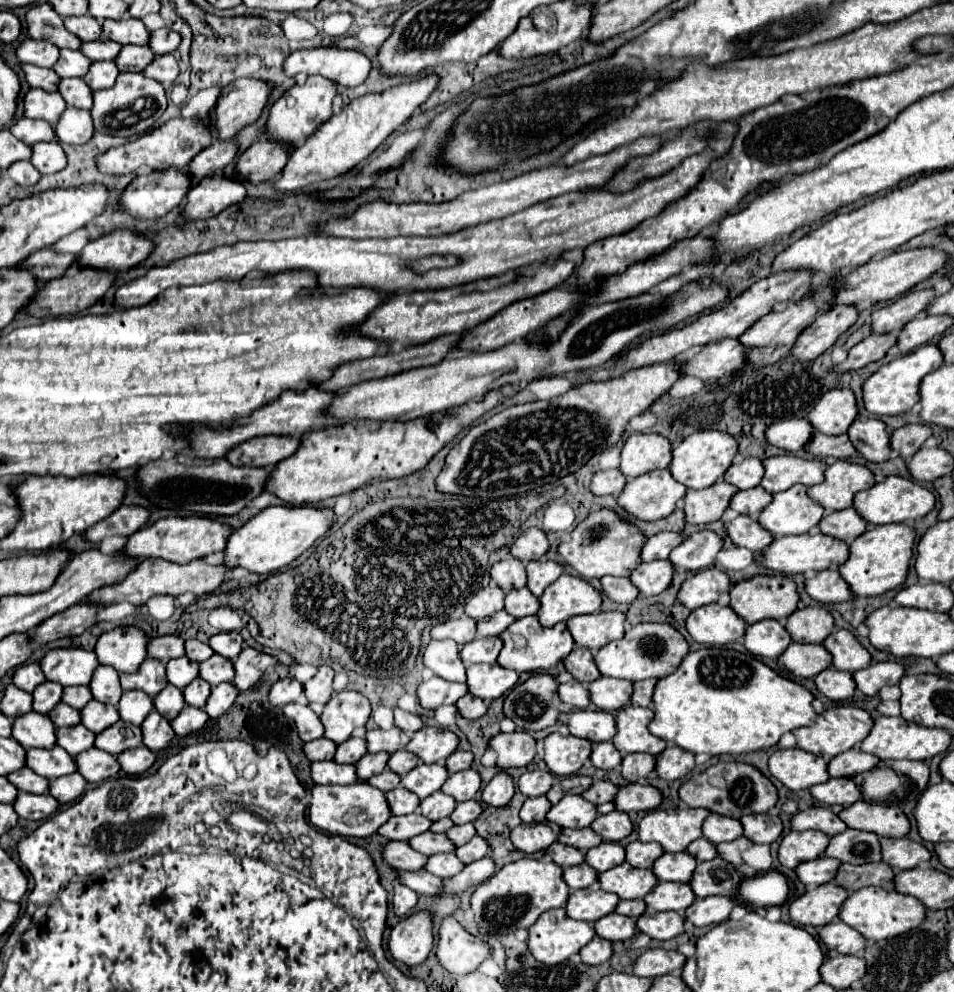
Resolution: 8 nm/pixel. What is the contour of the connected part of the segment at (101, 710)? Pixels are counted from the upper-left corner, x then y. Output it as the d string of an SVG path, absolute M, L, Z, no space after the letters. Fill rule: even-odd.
M90 700L82 712L82 726L86 726L90 732L94 734L100 734L102 730L106 730L108 726L112 726L114 722L120 720L118 716L118 710L114 706L108 706L108 704L98 704L96 700Z

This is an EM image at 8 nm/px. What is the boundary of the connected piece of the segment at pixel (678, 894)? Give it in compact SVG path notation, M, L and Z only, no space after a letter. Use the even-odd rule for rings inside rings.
M658 882L656 888L644 898L648 910L674 910L682 912L682 908L688 908L696 896L690 892L688 884L680 882Z

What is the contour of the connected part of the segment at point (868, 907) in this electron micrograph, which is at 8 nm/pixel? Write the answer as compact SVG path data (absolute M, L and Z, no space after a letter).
M862 888L858 892L852 892L842 902L840 914L838 914L838 918L842 922L846 922L854 930L858 930L866 940L872 940L872 942L900 936L900 934L916 928L918 924L922 924L924 916L926 916L926 908L922 908L922 904L918 904L918 900L914 900L912 896L902 896L894 890L886 892L882 888Z

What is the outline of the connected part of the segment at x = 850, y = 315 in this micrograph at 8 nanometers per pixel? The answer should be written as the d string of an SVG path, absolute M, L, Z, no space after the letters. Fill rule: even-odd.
M838 306L818 314L810 328L804 328L804 332L800 332L800 336L796 338L792 356L800 362L816 360L816 356L834 346L838 336L844 334L856 322L856 318L858 312L854 306Z

